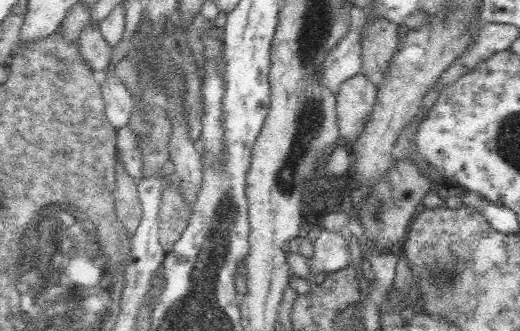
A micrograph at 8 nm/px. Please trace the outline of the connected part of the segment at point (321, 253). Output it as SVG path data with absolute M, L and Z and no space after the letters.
M321 229L313 242L314 254L309 258L309 267L313 275L336 272L351 263L348 239L343 233Z

